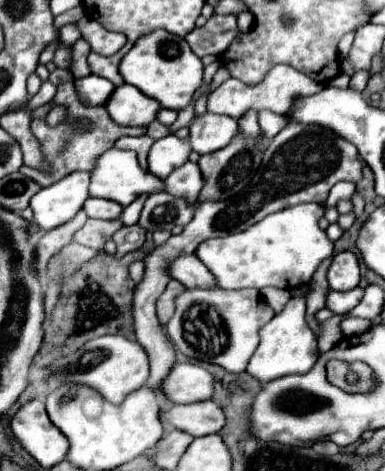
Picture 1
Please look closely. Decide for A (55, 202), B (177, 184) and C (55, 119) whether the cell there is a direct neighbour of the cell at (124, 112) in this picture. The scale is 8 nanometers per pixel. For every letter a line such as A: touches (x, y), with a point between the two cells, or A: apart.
A: apart
B: apart
C: apart

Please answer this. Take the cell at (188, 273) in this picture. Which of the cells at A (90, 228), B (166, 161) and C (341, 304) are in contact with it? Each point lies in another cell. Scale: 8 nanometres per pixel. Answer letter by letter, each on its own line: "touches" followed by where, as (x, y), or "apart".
A: apart
B: apart
C: apart

